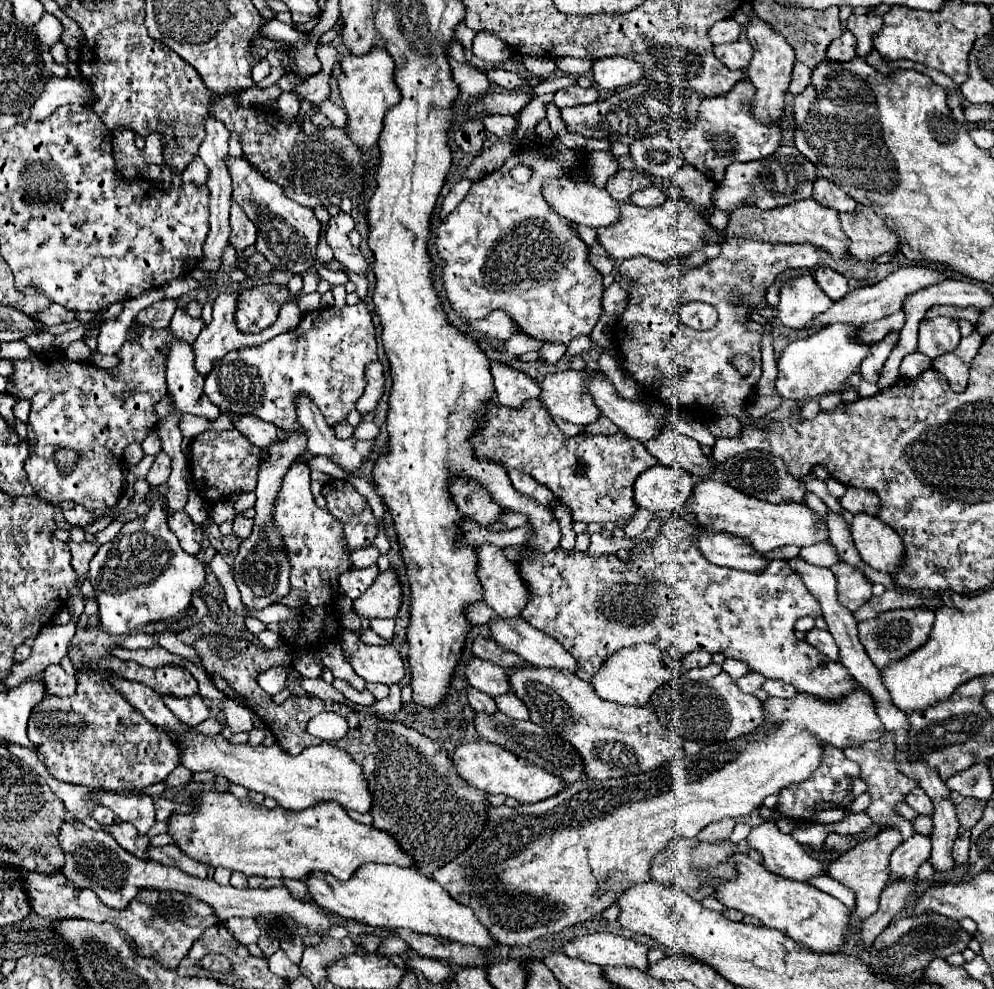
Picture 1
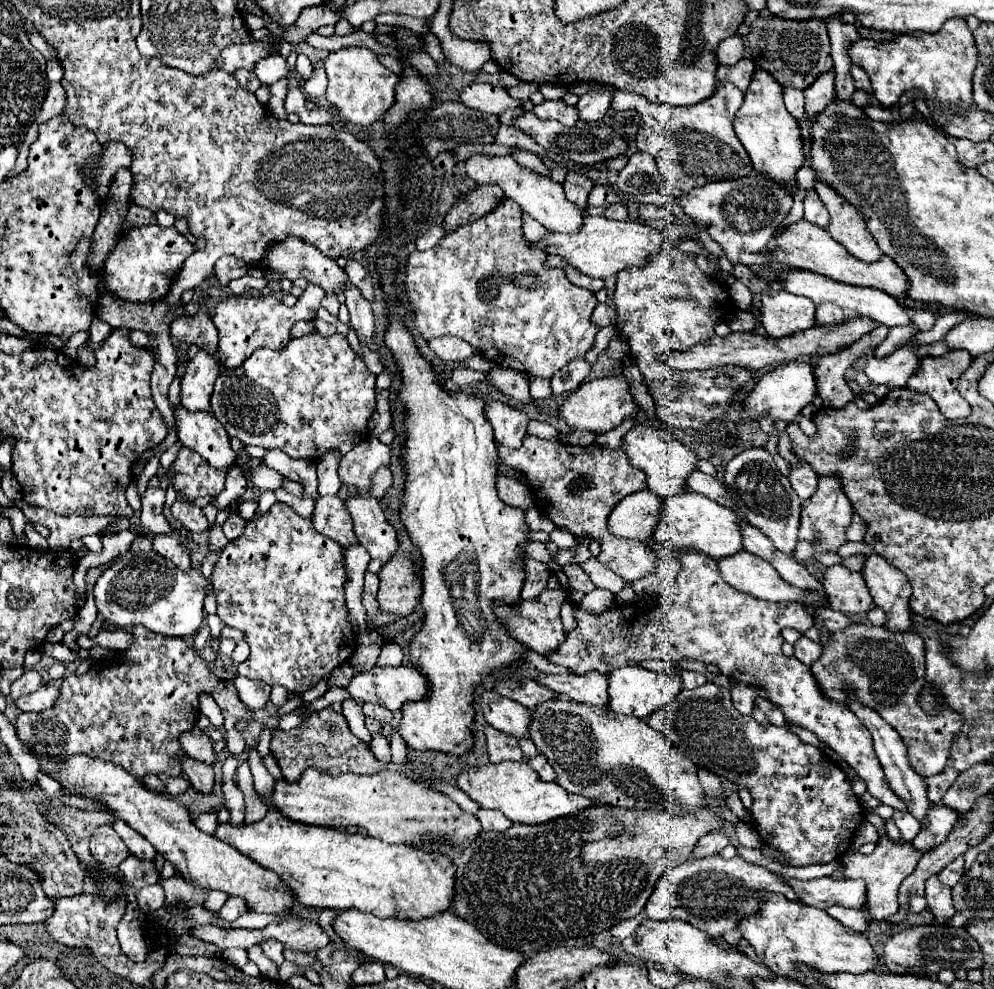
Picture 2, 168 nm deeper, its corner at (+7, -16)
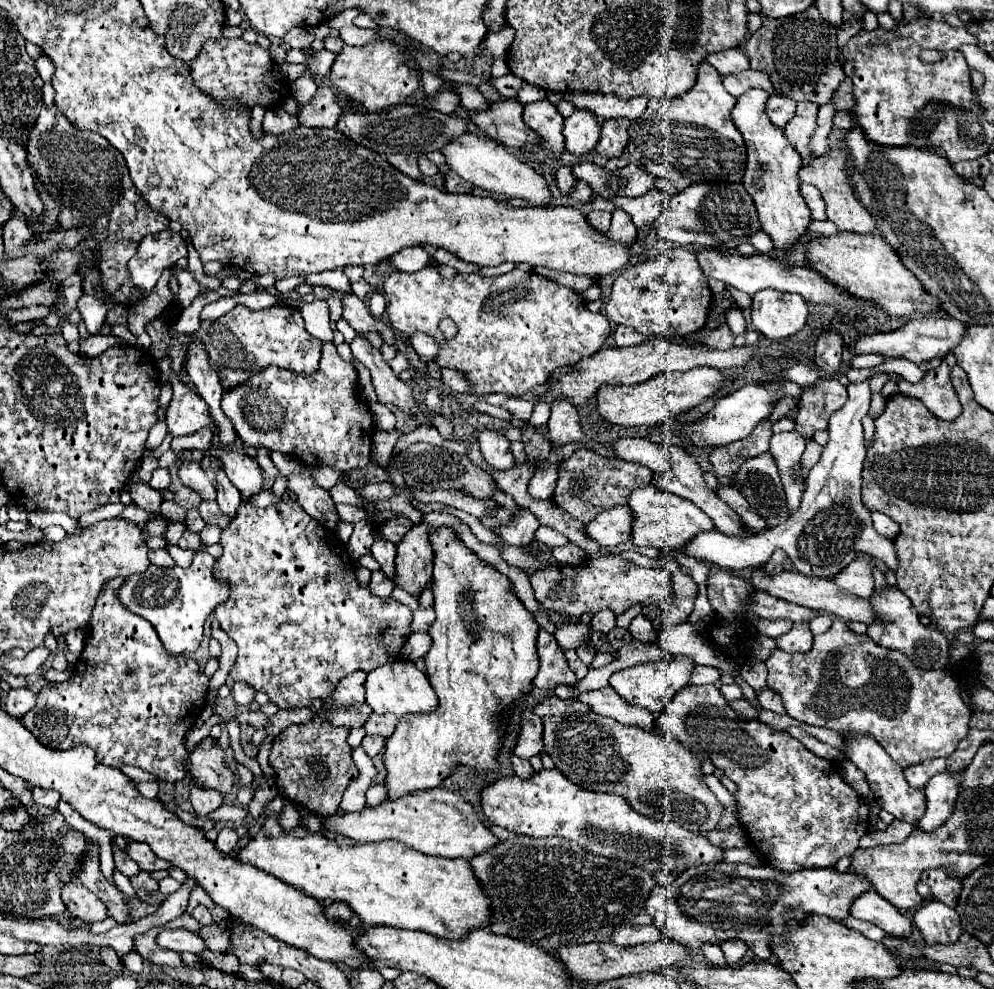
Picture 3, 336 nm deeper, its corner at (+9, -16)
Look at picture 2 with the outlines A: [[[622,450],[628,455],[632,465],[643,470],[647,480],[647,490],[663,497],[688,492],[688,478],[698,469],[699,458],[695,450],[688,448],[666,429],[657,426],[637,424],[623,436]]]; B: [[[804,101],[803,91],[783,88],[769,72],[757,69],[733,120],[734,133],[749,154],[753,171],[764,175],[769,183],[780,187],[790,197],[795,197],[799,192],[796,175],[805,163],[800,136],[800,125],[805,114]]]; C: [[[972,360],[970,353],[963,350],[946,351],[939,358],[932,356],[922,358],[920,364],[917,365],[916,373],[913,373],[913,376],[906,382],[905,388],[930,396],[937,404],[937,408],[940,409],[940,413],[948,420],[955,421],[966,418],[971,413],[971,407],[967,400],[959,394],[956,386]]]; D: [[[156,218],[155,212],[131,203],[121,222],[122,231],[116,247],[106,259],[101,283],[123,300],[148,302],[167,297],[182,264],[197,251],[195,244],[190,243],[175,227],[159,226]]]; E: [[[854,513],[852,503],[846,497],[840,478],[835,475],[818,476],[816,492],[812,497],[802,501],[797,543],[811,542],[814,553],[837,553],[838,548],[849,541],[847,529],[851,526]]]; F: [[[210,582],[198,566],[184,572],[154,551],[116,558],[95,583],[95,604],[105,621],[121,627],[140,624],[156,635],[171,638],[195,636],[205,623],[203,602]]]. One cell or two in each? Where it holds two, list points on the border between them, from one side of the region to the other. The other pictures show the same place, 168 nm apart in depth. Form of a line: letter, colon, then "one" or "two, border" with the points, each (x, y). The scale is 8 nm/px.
A: one
B: two, border (783, 88), (782, 100), (784, 107), (800, 124)
C: one
D: two, border (157, 224), (142, 224), (122, 230)
E: one
F: one

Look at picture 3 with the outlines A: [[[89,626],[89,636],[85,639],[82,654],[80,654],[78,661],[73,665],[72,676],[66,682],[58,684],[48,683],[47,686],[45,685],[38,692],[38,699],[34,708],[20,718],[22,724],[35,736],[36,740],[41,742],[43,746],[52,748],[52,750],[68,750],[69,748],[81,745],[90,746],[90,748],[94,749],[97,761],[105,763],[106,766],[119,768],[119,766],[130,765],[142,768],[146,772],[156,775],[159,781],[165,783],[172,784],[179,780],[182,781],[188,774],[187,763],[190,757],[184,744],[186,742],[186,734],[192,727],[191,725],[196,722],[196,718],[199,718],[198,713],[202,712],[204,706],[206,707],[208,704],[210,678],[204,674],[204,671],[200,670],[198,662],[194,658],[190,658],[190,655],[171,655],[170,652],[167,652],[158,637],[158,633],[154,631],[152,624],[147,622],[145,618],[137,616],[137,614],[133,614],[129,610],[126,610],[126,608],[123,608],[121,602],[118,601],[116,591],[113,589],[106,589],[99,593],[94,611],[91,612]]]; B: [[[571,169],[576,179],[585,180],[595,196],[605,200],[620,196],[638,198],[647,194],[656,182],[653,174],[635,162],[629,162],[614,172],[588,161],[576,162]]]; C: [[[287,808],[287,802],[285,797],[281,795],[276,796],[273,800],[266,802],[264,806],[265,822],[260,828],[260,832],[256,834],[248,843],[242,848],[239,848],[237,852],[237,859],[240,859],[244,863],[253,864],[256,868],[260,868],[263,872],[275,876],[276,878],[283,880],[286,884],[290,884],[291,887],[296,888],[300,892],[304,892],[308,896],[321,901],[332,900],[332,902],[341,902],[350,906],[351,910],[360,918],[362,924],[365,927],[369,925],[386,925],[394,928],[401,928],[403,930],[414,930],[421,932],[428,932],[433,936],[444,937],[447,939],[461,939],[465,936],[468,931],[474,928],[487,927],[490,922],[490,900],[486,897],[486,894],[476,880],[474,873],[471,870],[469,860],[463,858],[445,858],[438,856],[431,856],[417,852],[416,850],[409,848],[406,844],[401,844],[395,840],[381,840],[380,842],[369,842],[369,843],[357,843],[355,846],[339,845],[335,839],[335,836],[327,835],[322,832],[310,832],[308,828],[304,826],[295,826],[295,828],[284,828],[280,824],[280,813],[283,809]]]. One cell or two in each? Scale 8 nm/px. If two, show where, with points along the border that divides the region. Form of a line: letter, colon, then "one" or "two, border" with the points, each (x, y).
A: one
B: one
C: one

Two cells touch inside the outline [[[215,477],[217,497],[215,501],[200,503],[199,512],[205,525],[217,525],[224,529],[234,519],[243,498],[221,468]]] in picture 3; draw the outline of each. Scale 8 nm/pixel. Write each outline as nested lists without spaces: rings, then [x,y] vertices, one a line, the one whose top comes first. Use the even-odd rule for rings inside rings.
[[[219,468],[215,477],[217,490],[215,501],[222,514],[232,521],[235,517],[235,512],[238,511],[238,507],[240,507],[243,501],[241,492],[239,492],[238,488],[235,488],[234,484],[230,483],[230,479],[228,479],[228,476],[221,468]]]
[[[216,501],[200,503],[199,512],[205,525],[217,525],[224,529],[227,528],[227,525],[231,522],[231,520],[226,518],[226,515],[222,514],[222,511],[219,510]]]

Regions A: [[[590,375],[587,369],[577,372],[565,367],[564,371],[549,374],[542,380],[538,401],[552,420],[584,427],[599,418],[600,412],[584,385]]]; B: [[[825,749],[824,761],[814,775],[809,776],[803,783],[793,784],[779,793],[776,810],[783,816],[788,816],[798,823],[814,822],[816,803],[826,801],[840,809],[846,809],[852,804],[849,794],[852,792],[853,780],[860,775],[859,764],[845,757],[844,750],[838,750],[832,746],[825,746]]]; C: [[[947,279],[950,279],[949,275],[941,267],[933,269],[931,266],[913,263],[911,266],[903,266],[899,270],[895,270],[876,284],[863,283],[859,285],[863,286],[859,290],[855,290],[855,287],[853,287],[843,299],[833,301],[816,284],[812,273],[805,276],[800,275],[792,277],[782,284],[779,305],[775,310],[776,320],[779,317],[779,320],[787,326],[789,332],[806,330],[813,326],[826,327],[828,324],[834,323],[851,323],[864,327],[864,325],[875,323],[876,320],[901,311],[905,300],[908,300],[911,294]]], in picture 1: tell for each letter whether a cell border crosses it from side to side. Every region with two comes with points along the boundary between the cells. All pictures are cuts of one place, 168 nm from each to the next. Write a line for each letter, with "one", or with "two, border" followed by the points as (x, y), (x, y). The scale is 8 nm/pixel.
A: one
B: one
C: two, border (834, 301), (821, 314), (810, 326)

